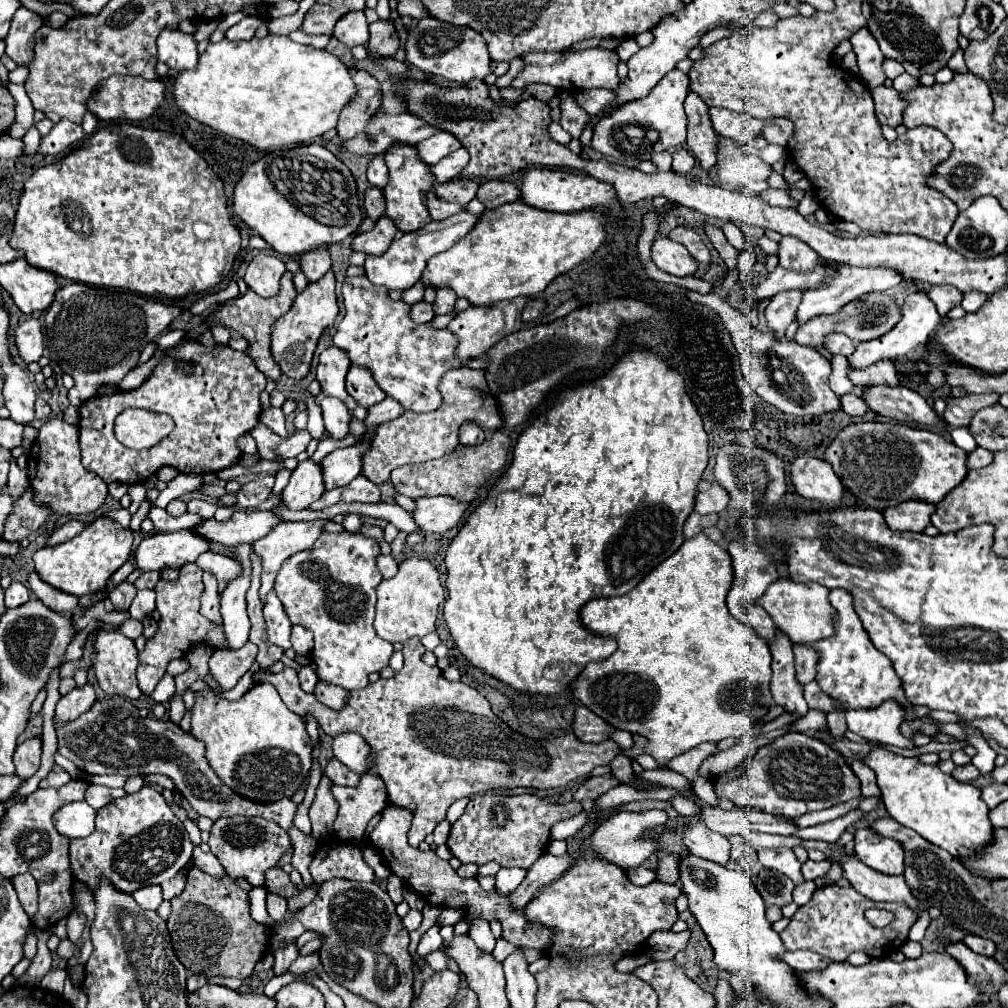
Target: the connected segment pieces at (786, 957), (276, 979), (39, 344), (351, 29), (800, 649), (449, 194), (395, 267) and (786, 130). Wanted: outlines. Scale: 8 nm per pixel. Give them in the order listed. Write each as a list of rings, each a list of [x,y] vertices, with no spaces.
[[[785,951],[779,955],[779,959],[783,963],[789,963],[789,967],[795,971],[821,971],[821,967],[827,967],[827,963],[831,963],[813,951]]]
[[[287,973],[286,975],[274,976],[268,984],[264,987],[263,993],[268,997],[274,997],[275,994],[285,985],[293,982],[298,975]]]
[[[27,319],[21,323],[13,333],[19,357],[29,365],[33,361],[41,359],[43,353],[43,333],[37,319]]]
[[[351,11],[349,15],[343,15],[333,31],[333,37],[337,37],[345,47],[353,49],[357,45],[365,45],[365,39],[369,39],[369,29],[363,11]]]
[[[795,645],[795,671],[797,671],[797,681],[801,685],[807,685],[815,679],[815,665],[817,665],[817,653],[805,645]]]
[[[455,179],[455,181],[449,181],[445,185],[437,185],[435,195],[443,201],[453,201],[453,203],[459,203],[461,207],[465,207],[477,193],[477,183],[475,181],[469,181],[469,179]]]
[[[463,209],[463,211],[447,217],[445,221],[437,221],[437,223],[431,221],[425,227],[421,227],[421,231],[403,235],[401,239],[393,241],[391,247],[383,255],[379,255],[379,257],[367,257],[367,261],[365,261],[365,275],[367,275],[367,279],[373,285],[381,285],[385,289],[405,291],[405,289],[413,287],[421,279],[421,273],[425,269],[427,259],[431,259],[433,255],[439,255],[439,253],[447,251],[459,239],[463,239],[475,227],[475,223],[479,221],[479,217],[481,215],[475,215],[475,213],[469,213],[469,211]]]
[[[773,119],[771,125],[765,127],[763,137],[767,139],[767,143],[787,147],[787,141],[793,137],[793,129],[795,129],[793,121],[789,121],[789,119]]]

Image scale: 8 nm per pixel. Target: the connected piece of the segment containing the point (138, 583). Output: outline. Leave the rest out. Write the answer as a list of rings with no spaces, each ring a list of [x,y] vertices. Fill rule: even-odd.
[[[158,571],[142,573],[139,578],[134,582],[134,585],[138,590],[154,589],[159,579],[160,573]]]

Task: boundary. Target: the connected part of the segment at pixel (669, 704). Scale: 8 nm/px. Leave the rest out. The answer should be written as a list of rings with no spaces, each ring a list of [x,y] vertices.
[[[699,533],[699,535],[687,539],[669,559],[659,563],[657,569],[647,573],[645,579],[641,579],[641,583],[637,583],[635,589],[631,589],[629,593],[625,593],[621,597],[591,599],[579,611],[581,613],[579,617],[581,617],[581,623],[585,623],[585,629],[589,629],[591,633],[601,635],[601,637],[603,635],[605,637],[615,637],[617,651],[613,655],[609,655],[607,659],[603,659],[603,661],[589,663],[579,673],[579,679],[575,679],[571,683],[573,697],[577,701],[581,701],[589,711],[599,715],[611,727],[621,729],[621,731],[629,731],[633,735],[643,735],[647,739],[647,745],[649,745],[649,747],[643,749],[643,753],[651,755],[659,763],[659,769],[665,769],[667,763],[673,757],[697,747],[701,743],[717,743],[717,741],[727,739],[727,737],[741,737],[741,735],[749,733],[753,723],[757,723],[769,711],[769,707],[773,705],[773,697],[771,697],[771,691],[769,691],[769,681],[771,681],[771,651],[769,651],[769,645],[763,639],[757,639],[757,635],[751,627],[743,625],[741,621],[737,621],[729,615],[725,597],[727,597],[727,591],[729,591],[731,583],[733,583],[733,567],[731,567],[729,553],[725,549],[721,549],[717,543],[713,543],[711,539],[707,539],[703,533]]]

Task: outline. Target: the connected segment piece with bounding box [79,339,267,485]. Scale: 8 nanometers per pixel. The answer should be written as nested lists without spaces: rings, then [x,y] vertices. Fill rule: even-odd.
[[[185,339],[179,345],[175,345],[153,369],[151,377],[137,389],[133,391],[119,391],[115,395],[99,395],[89,401],[85,401],[79,407],[79,447],[81,447],[81,463],[85,469],[97,473],[105,483],[145,483],[151,475],[155,475],[157,469],[171,465],[179,473],[217,473],[219,469],[231,467],[237,463],[237,457],[241,457],[241,451],[237,451],[237,439],[245,433],[249,433],[261,413],[261,403],[259,403],[259,393],[265,389],[265,377],[257,367],[253,367],[253,361],[239,351],[233,351],[227,345],[217,345],[217,347],[205,347],[203,343],[195,339]],[[127,407],[147,407],[151,411],[167,413],[175,421],[175,429],[161,439],[155,447],[143,449],[143,451],[133,451],[123,447],[113,433],[113,421],[115,417],[127,409]]]

